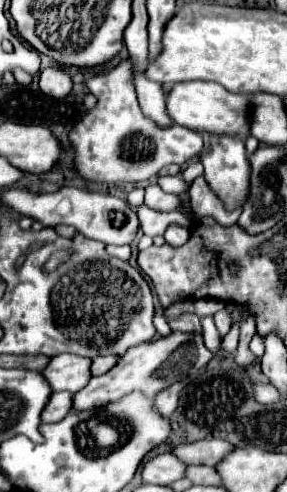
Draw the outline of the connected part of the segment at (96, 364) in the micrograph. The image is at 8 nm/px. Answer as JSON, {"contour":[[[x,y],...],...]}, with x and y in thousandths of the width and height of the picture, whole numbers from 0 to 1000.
{"contour":[[[334,724],[334,728],[321,728],[314,756],[321,756],[321,764],[348,764],[348,760],[376,756],[397,740],[404,740],[404,724]]]}

